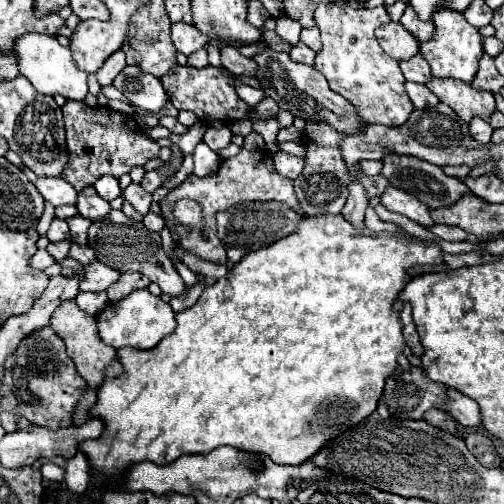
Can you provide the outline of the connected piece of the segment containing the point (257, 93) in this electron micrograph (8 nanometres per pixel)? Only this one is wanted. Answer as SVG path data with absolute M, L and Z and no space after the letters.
M235 78L235 88L237 88L237 94L251 106L257 106L261 100L265 100L265 92L259 90L259 88L251 88L251 86L245 86L241 84L237 78Z

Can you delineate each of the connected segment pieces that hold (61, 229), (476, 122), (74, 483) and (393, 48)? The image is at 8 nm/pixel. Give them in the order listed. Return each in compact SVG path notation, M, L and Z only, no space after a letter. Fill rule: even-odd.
M53 220L47 234L49 242L61 242L61 240L71 240L71 234L69 234L69 226L65 224L65 220Z
M473 118L473 120L469 122L469 136L471 136L473 140L477 140L479 144L489 144L489 142L491 142L491 134L493 134L493 128L491 128L485 120Z
M79 452L69 459L65 467L64 483L69 492L73 494L85 494L91 482L91 468L87 458Z
M389 22L375 30L381 48L395 60L407 60L419 52L417 40L397 22Z

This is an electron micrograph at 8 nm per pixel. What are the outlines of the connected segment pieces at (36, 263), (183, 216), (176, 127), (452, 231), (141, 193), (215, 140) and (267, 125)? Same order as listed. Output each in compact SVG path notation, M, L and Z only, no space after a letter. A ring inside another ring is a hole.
M37 250L35 256L31 258L31 266L37 268L37 270L45 270L45 268L49 268L53 262L55 262L55 260L49 256L47 250Z
M179 200L175 206L175 216L181 224L193 224L193 226L201 226L201 208L197 206L197 202L193 200Z
M163 116L163 118L159 118L159 124L165 126L167 130L171 130L173 134L183 134L183 132L187 132L187 128L185 128L185 126L181 128L179 120L177 120L177 118L171 118L171 116Z
M435 224L435 226L431 226L429 230L431 230L435 236L439 236L439 238L443 238L443 240L449 240L449 242L459 242L459 240L465 240L465 238L467 238L467 234L465 234L461 228L457 228L457 226Z
M132 182L122 191L122 197L125 201L133 205L133 207L143 216L150 211L152 196L147 194L140 184Z
M211 124L205 132L205 138L203 142L211 148L211 150L221 150L221 148L227 148L231 144L231 136L233 132L229 130L227 124Z
M277 118L253 120L253 126L255 126L255 132L259 132L259 134L265 138L267 150L269 150L269 152L279 152L277 144L275 144L275 138L277 138L277 132L279 132L279 122L277 122Z

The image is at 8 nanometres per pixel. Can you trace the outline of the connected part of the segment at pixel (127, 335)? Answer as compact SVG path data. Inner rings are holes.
M137 290L117 302L109 302L97 314L97 334L105 344L113 346L115 350L123 346L149 350L157 346L157 342L163 336L171 334L173 330L175 330L175 312L167 302L163 302L159 296L153 296L149 290Z

